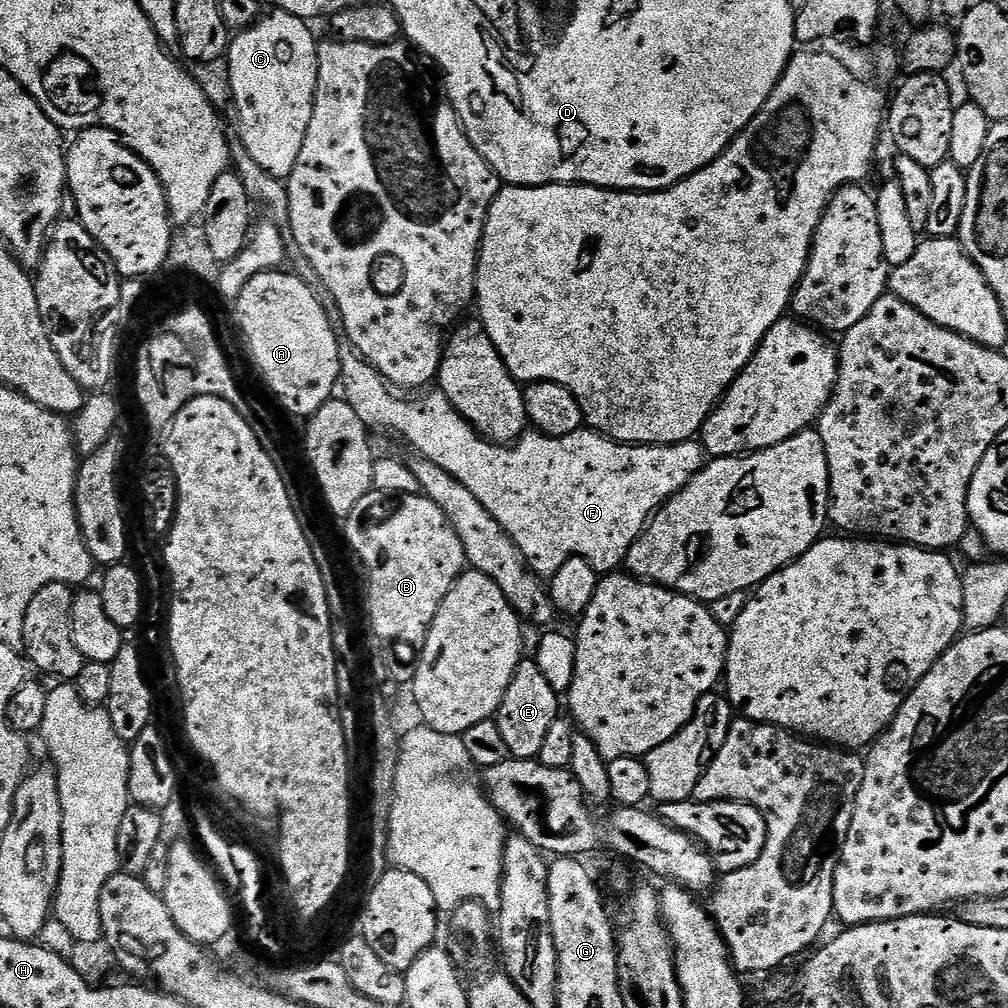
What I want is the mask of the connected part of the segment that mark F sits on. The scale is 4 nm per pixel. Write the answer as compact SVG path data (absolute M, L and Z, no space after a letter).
M350 342L341 343L340 346L339 387L342 389L342 398L350 406L350 410L354 410L354 414L358 414L358 418L362 418L362 422L367 428L370 430L385 428L388 432L397 432L397 434L416 451L415 455L417 457L434 462L434 466L442 466L442 470L446 470L446 474L458 478L458 482L462 482L462 486L466 486L466 490L470 490L470 494L474 494L474 498L478 498L478 502L482 502L482 506L486 506L486 510L490 510L490 514L494 514L494 518L502 526L502 530L506 530L506 534L510 534L510 538L518 546L518 550L524 556L524 561L527 562L528 567L541 578L551 578L551 576L562 567L562 562L566 562L575 556L582 558L586 562L590 562L590 566L594 566L594 570L598 574L607 574L617 571L617 569L627 561L630 546L634 546L634 542L644 533L644 528L648 525L648 521L652 519L656 511L658 511L671 496L678 494L678 490L682 490L682 486L686 486L686 482L690 482L690 478L694 478L694 474L698 474L706 463L704 445L696 438L687 440L681 444L669 445L620 444L616 440L612 440L609 436L603 436L600 432L591 430L581 430L574 434L566 434L562 438L554 438L553 436L547 436L535 430L528 430L511 446L501 446L491 440L485 440L484 437L473 428L469 420L462 418L462 414L458 414L458 410L454 410L450 398L446 398L444 392L428 390L421 395L425 395L421 400L403 400L403 398L400 397L403 395L397 394L385 376L380 373L365 356L362 356L358 349Z

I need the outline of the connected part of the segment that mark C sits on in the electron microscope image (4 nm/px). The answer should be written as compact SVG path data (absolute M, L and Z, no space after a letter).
M272 10L257 24L231 37L226 53L228 84L240 115L243 149L277 178L292 175L306 142L306 130L316 101L318 82L318 40L299 16Z

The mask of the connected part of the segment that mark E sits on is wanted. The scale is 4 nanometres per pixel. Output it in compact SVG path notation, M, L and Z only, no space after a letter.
M521 659L494 717L498 722L498 731L506 742L509 757L514 760L537 759L542 742L561 715L560 708L562 712L561 697L550 690L550 682L546 682L542 670L538 670L535 659Z

